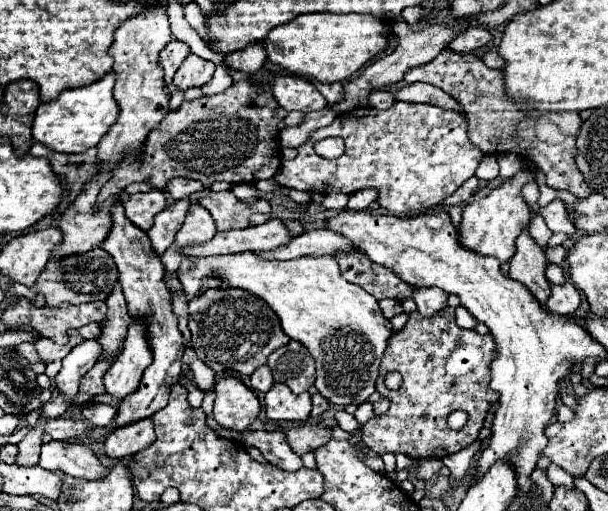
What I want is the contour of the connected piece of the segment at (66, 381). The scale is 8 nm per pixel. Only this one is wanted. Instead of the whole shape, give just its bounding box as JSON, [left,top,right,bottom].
[55,339,101,401]

